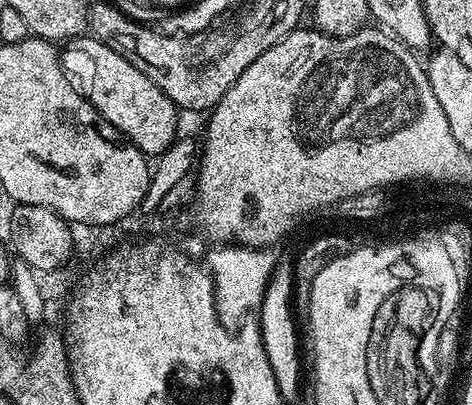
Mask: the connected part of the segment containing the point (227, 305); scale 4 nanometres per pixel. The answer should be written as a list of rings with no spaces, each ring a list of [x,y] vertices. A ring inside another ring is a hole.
[[[232,242],[214,249],[209,256],[207,268],[213,278],[217,316],[224,325],[237,326],[260,307],[265,288],[272,276],[272,271],[275,270],[279,256],[278,253],[273,253],[272,247],[247,248]]]

